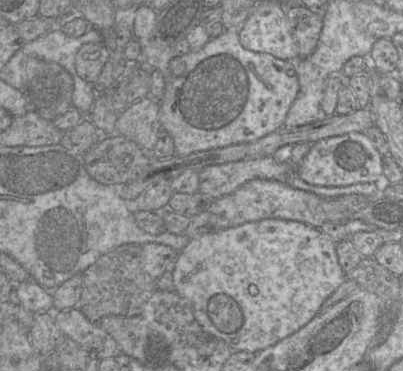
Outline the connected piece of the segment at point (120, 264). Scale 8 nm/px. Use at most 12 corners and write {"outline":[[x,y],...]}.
{"outline":[[142,245],[83,271],[77,308],[91,322],[139,315],[156,290]]}

